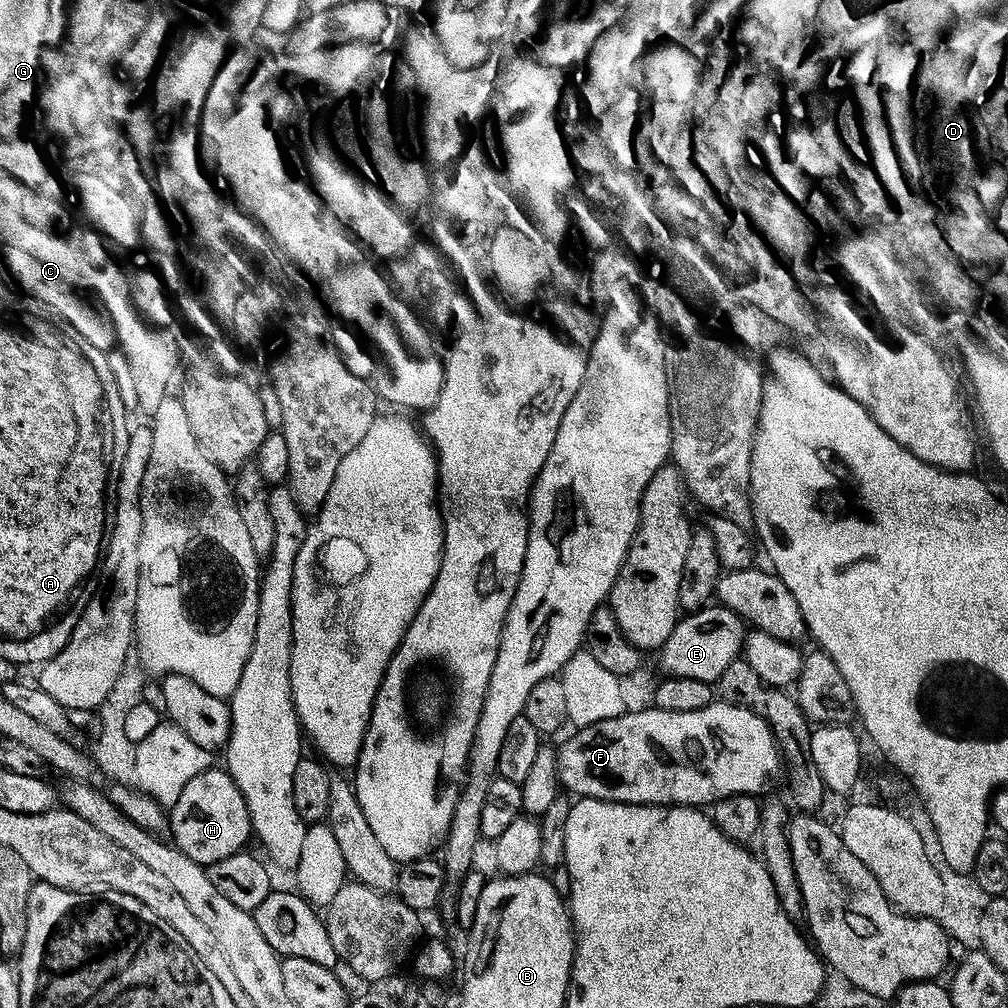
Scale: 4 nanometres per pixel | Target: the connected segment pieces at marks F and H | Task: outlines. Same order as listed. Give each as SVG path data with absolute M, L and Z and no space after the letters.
M713 702L702 706L702 710L662 710L655 706L647 706L641 712L632 712L632 710L626 710L618 718L606 718L606 722L598 722L597 724L592 724L588 728L582 728L576 731L573 731L571 734L572 737L565 742L564 745L559 745L558 751L556 753L557 758L557 774L559 776L559 783L567 789L573 797L576 798L587 798L590 800L609 800L610 802L618 802L619 804L662 804L665 806L711 806L715 800L721 800L727 796L737 796L738 794L746 794L747 796L753 794L760 794L760 791L771 782L772 779L776 776L776 771L781 771L782 768L782 755L780 752L780 746L776 743L776 735L772 733L772 728L768 725L768 721L764 719L763 715L759 711L754 712L751 707L744 707L742 705L736 704L727 704L725 702Z
M220 766L207 768L202 774L190 778L178 794L178 802L170 809L172 816L171 843L182 850L182 854L194 862L209 866L224 858L239 853L248 836L253 835L250 810L246 810L246 798L242 790Z

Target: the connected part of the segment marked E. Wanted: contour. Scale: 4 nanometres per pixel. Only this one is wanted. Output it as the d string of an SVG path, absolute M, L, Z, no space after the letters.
M723 606L700 608L677 619L670 638L658 650L660 664L669 676L698 678L698 682L715 685L722 672L741 655L745 635L745 621L736 612Z

